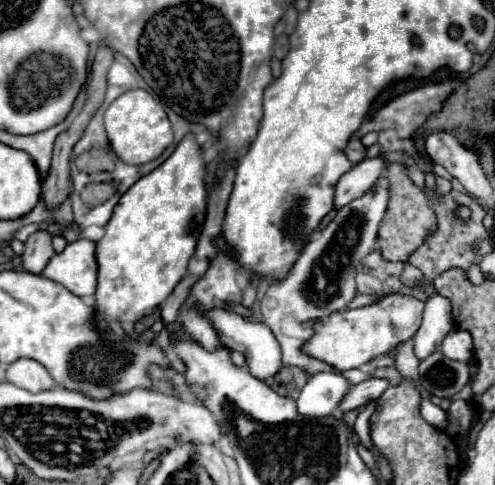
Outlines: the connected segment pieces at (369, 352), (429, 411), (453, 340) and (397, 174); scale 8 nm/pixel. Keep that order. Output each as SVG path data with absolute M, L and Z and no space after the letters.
M388 294L382 300L364 306L364 308L344 308L320 322L316 322L316 334L306 342L304 352L328 362L336 370L344 372L350 368L360 368L374 358L388 354L400 342L410 340L420 328L420 312L424 310L424 302L406 296L406 294Z
M422 400L420 410L422 410L422 416L424 416L432 426L436 426L436 428L440 428L440 430L446 428L448 416L446 416L446 412L444 412L440 406L432 404L430 400Z
M452 330L444 342L442 342L442 354L450 360L458 360L458 362L472 362L474 354L472 354L474 346L472 346L472 336L466 330Z
M392 162L388 166L386 178L390 182L390 200L388 200L388 208L384 214L384 220L380 222L378 228L378 236L376 236L376 246L380 250L380 254L390 260L390 262L406 262L408 256L420 248L424 244L424 240L436 232L438 228L438 220L436 214L430 206L428 196L424 194L424 190L420 190L406 172L406 166L400 162Z

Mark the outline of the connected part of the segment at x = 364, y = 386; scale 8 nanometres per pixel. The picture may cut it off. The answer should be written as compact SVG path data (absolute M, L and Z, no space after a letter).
M370 378L366 382L360 382L350 390L350 396L346 396L346 400L342 400L338 410L348 412L348 410L354 410L354 408L368 404L370 400L378 400L378 396L388 386L390 386L390 380L386 380L386 378Z

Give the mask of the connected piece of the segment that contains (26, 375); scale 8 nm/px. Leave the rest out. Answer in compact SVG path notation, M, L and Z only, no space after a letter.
M26 358L16 360L14 364L8 366L6 378L14 386L24 388L24 390L30 390L30 392L42 392L42 390L56 388L52 376L36 360L26 360Z

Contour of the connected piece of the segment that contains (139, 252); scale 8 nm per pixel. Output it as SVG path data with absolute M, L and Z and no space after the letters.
M186 134L176 146L172 156L164 160L156 170L142 176L120 198L110 222L106 224L106 236L96 246L98 258L98 290L96 290L96 320L98 330L110 328L112 322L136 322L146 314L152 314L174 290L174 284L186 276L186 264L194 254L202 222L206 220L206 162L202 148L194 134Z

